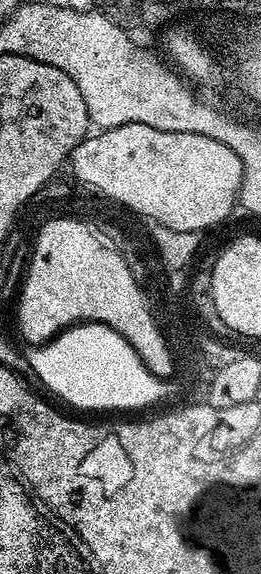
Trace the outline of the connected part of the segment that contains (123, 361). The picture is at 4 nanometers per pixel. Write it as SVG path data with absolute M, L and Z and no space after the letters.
M90 322L77 324L47 343L32 347L30 351L26 353L27 361L37 374L39 384L75 408L92 408L95 412L103 412L106 408L147 408L159 404L156 396L159 396L160 386L151 380L153 373L142 367L133 346L129 346L129 342L125 342L125 338L121 338L121 334L109 326Z

